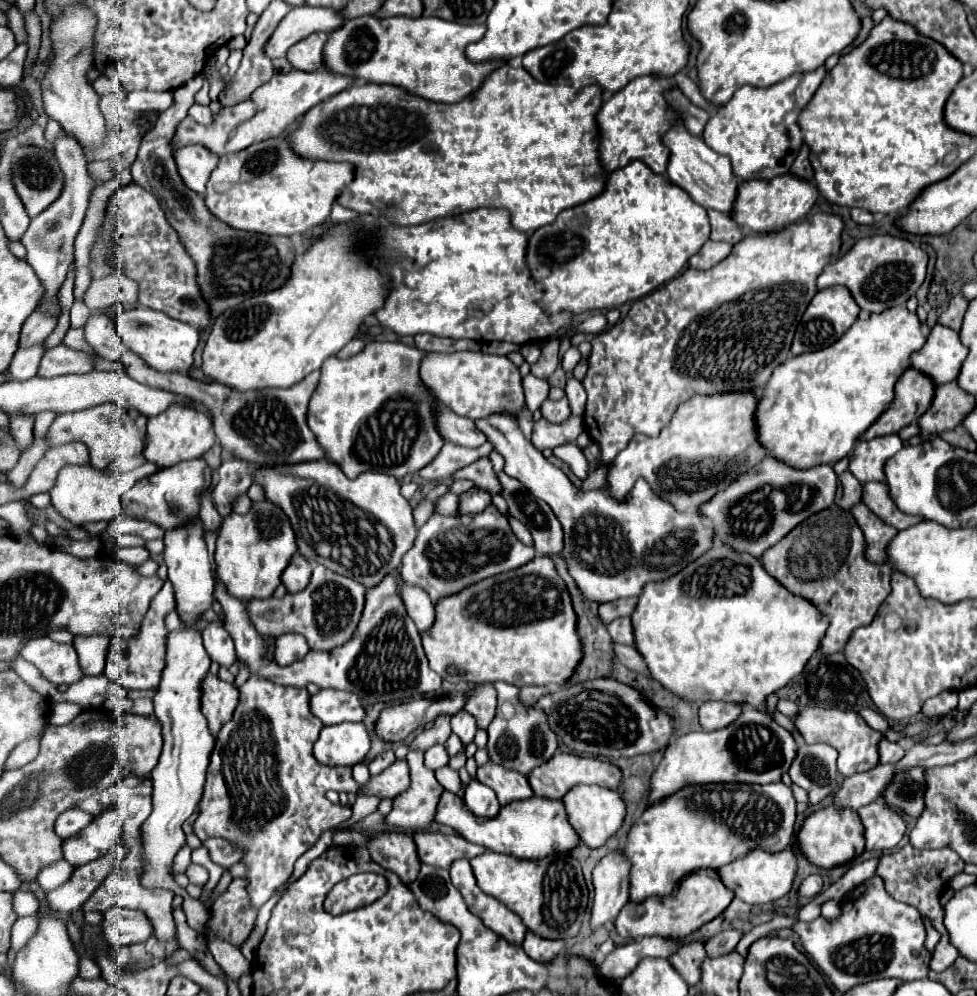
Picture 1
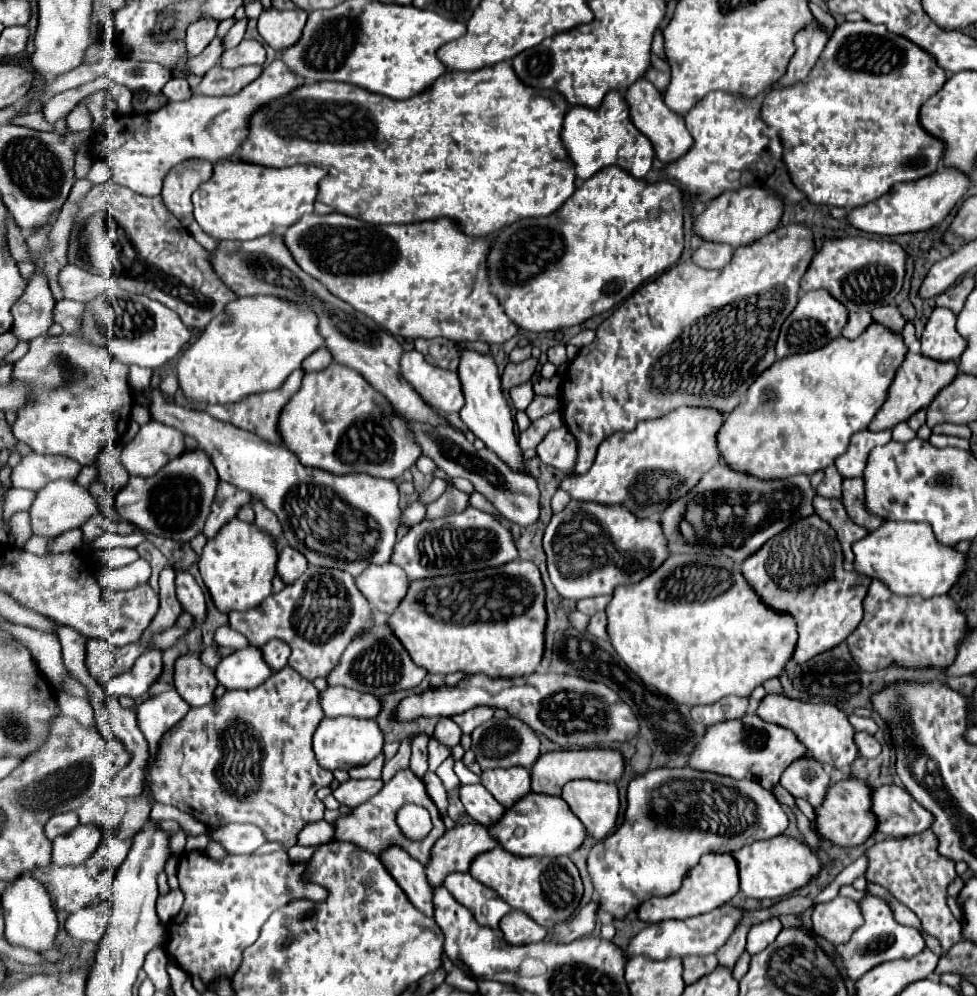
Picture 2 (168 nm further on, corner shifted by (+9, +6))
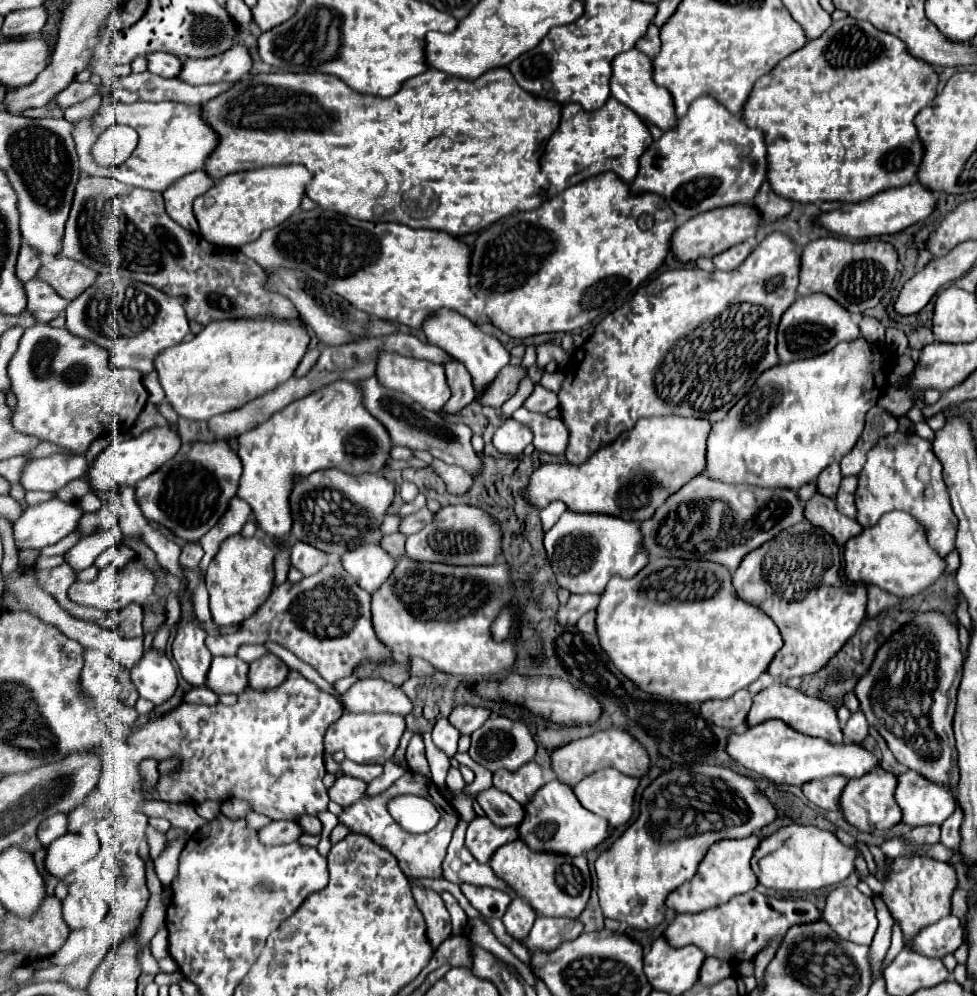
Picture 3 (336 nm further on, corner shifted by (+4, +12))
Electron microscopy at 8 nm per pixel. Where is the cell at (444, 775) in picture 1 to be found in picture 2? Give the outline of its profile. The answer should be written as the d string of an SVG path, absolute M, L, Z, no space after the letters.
M427 772L427 774L423 776L423 784L425 784L425 788L427 788L429 798L435 802L439 814L441 814L441 816L447 816L447 806L449 806L449 804L447 804L447 792L445 792L441 780L437 778L437 774L435 774L435 772Z

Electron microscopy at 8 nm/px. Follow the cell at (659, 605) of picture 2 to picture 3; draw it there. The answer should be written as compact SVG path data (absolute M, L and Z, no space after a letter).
M656 558L630 580L612 576L596 612L600 646L614 666L640 690L678 702L728 698L748 688L784 646L774 620L736 596L732 572L708 560Z

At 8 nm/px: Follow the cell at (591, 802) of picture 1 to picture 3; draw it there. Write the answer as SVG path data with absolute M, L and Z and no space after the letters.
M604 768L584 776L584 780L574 786L574 794L586 810L604 818L610 828L616 828L630 820L636 788L638 778L626 776L614 768Z

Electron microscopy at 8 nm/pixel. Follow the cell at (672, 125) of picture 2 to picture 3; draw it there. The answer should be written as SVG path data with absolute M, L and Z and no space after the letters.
M628 50L624 54L618 54L612 62L610 84L612 84L612 96L620 100L624 106L628 106L632 112L636 112L644 122L658 126L662 132L676 128L678 120L672 108L672 96L668 96L668 90L664 86L658 86L652 80L652 62L648 60L648 56L644 56L638 50Z

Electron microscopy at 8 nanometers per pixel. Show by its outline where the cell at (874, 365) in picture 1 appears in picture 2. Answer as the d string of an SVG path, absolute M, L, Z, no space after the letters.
M873 322L857 340L839 336L823 350L777 360L751 384L745 402L725 416L723 426L717 432L721 462L735 472L759 480L777 480L797 474L811 476L817 470L825 470L847 450L851 436L869 426L879 406L885 402L887 388L891 386L905 354L907 346L903 344L901 334L893 334L885 326Z

